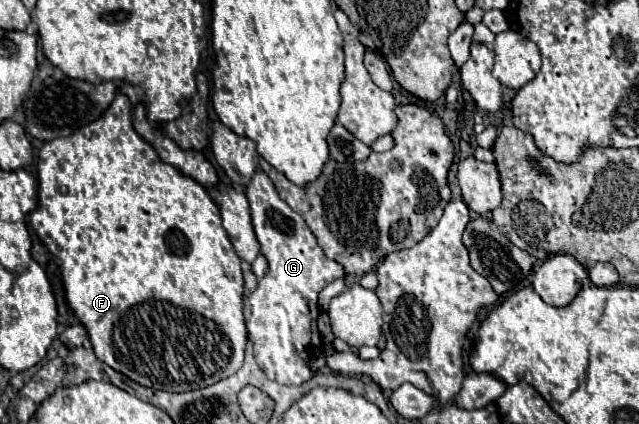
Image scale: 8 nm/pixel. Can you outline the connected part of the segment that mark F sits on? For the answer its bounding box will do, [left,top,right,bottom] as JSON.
[29,93,247,393]

